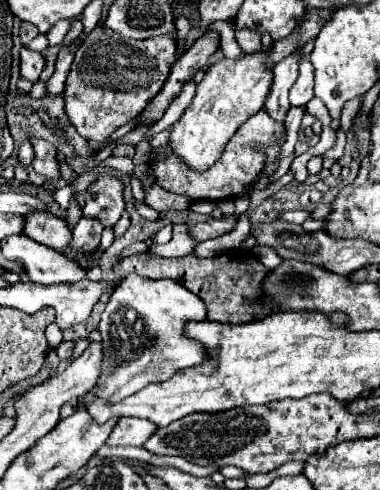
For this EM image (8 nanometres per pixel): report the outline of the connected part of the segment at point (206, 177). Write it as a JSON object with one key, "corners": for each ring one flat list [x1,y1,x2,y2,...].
{"corners":[[259,110,255,116,251,116,237,132,235,136,225,144,219,160,207,168,205,172,197,172,193,168,189,168,179,156,175,156,173,152,167,158,155,158,149,162,149,170,155,174,155,182,165,188,167,192,173,194,181,194,181,196,189,196,191,200,211,200,211,202,219,202,219,200,229,200,229,198,237,198,243,194,249,194,253,188,255,178,259,178,259,174,263,172,265,166,265,154,261,154,263,146,271,146,273,142,279,142,279,138,283,138,283,134,287,132,283,122,273,120,267,110]]}

